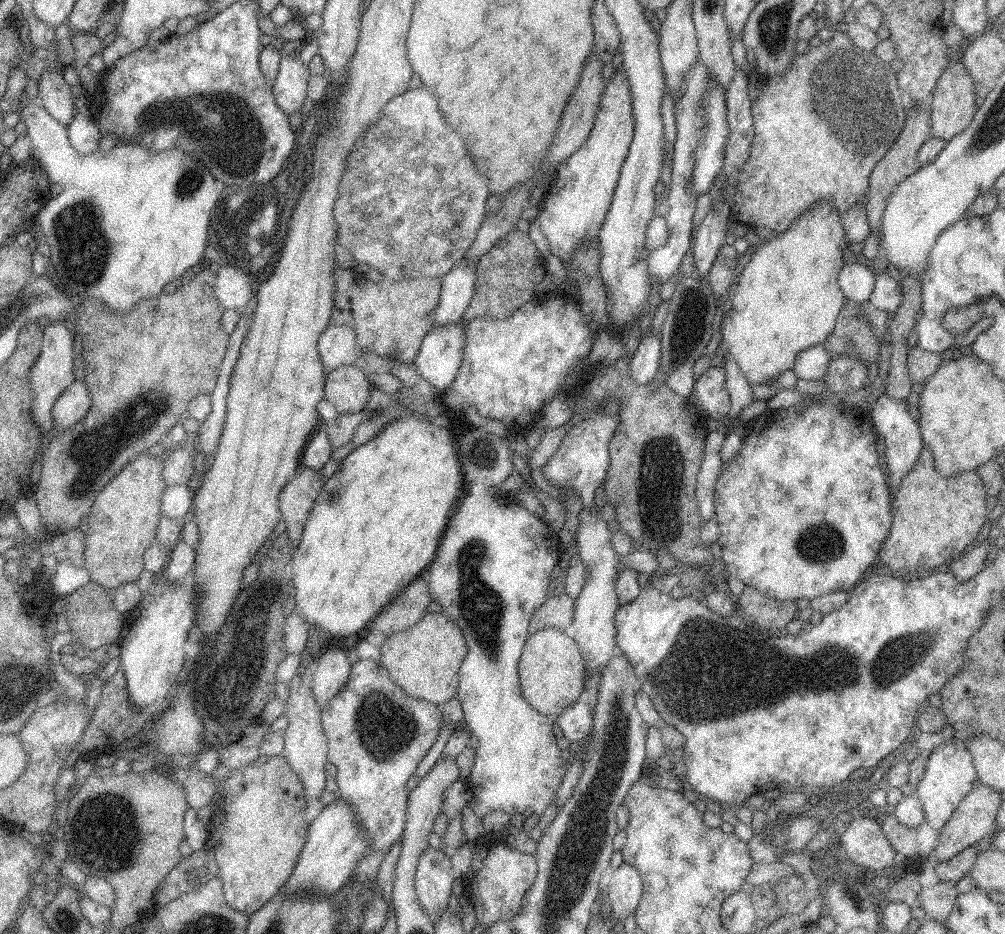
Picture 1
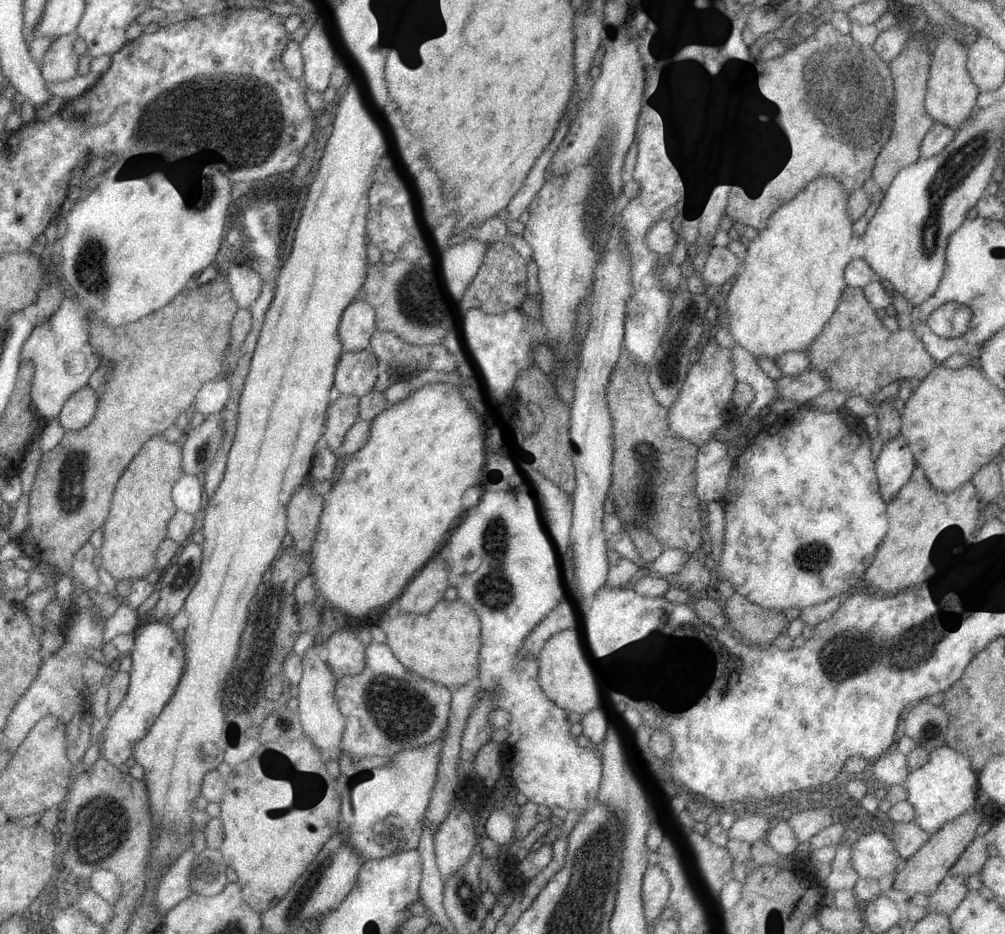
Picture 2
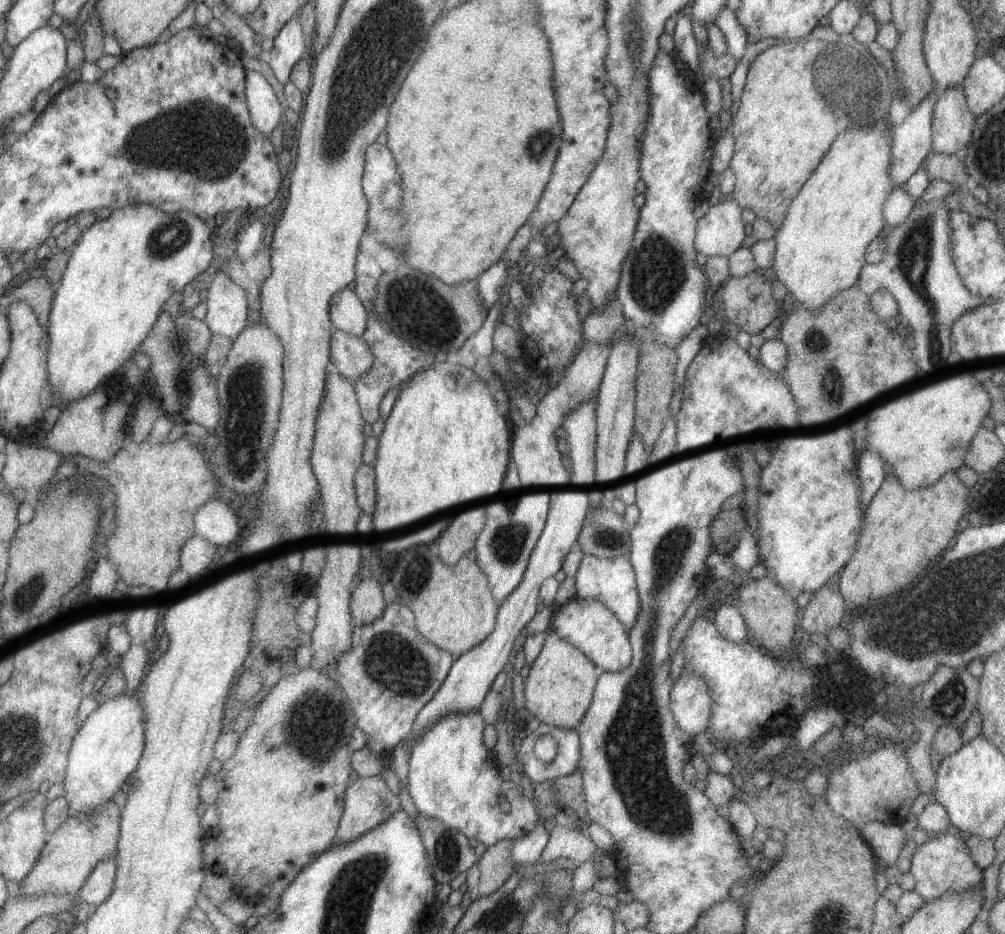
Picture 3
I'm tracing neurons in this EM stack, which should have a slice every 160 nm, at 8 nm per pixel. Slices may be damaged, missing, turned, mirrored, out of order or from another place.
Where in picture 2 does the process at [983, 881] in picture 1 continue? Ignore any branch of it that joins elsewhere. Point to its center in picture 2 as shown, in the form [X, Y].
[1003, 876]

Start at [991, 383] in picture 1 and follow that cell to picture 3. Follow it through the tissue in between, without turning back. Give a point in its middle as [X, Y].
[921, 422]

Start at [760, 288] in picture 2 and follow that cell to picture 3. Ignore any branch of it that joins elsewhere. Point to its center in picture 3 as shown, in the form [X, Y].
[821, 248]

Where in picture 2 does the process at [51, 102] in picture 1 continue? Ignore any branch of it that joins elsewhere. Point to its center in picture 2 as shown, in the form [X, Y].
[60, 63]

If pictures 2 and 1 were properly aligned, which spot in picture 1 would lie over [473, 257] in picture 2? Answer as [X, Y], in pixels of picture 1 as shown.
[491, 249]

